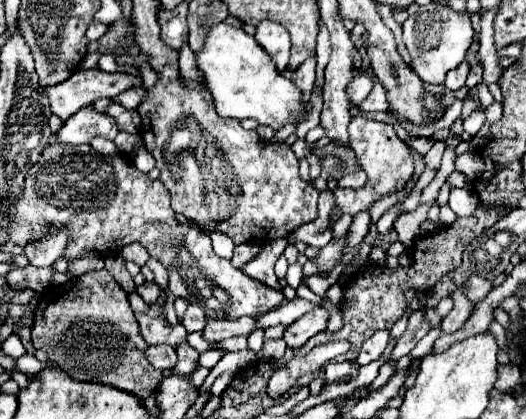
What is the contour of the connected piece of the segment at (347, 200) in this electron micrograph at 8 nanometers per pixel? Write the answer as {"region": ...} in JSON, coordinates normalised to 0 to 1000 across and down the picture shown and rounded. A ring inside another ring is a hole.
{"region":[[[667,286],[663,339],[667,339],[667,353],[675,358],[675,368],[683,372],[683,387],[686,387],[690,406],[698,411],[702,430],[690,449],[679,449],[679,453],[641,446],[641,453],[637,453],[637,501],[648,506],[648,511],[675,516],[686,501],[702,501],[705,487],[713,477],[721,477],[724,468],[762,453],[785,415],[785,387],[781,387],[774,344],[751,320],[747,301],[732,296],[732,291]]]}

